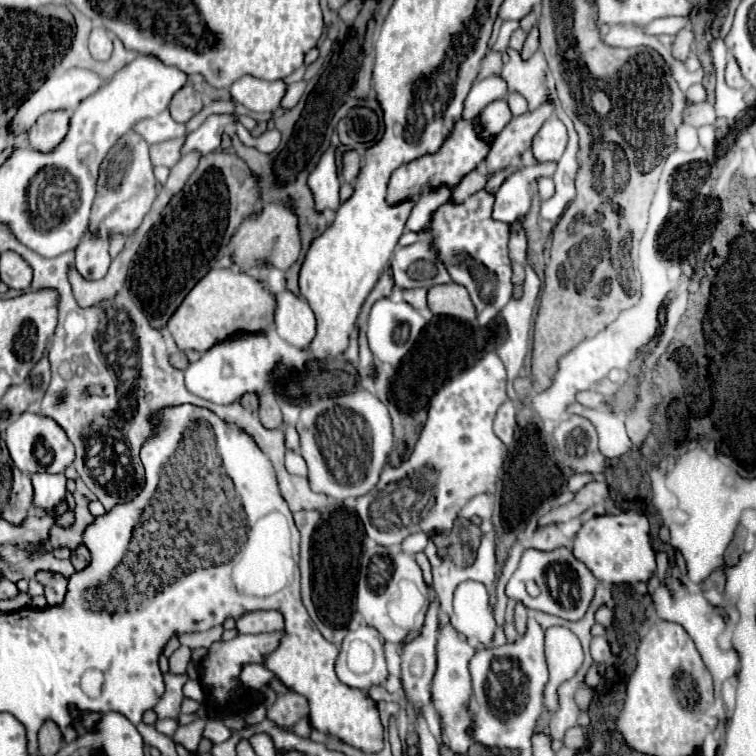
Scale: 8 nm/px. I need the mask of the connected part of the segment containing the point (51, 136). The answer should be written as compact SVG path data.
M68 111L44 113L30 129L30 147L36 151L42 151L42 153L54 151L66 137L68 125L70 125Z

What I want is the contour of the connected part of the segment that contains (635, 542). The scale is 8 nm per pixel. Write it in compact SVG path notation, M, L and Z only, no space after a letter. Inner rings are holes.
M628 511L618 515L602 515L592 517L586 525L582 525L580 533L576 535L574 555L590 567L594 577L604 583L638 583L650 581L656 573L654 551L650 545L650 525L642 511Z

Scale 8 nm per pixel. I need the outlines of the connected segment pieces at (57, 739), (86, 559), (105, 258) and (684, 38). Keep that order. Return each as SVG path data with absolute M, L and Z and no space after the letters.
M46 721L38 733L38 743L40 743L40 753L42 755L54 755L60 745L62 745L64 737L62 737L62 731L58 729L58 725L54 721Z
M78 547L74 553L72 553L72 563L78 571L86 569L90 565L90 551L86 547Z
M90 233L84 235L82 243L76 249L76 271L84 279L102 279L108 273L110 255L106 239L92 239Z
M688 27L680 29L676 39L674 39L674 45L672 45L672 55L676 59L686 59L690 53L692 53L692 45L694 45L694 33L688 31Z

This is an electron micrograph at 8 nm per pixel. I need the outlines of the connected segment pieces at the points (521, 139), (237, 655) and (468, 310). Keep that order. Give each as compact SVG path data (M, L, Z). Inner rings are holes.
M544 101L536 111L512 117L510 123L496 135L494 147L490 149L490 159L486 159L486 167L490 167L490 177L504 171L508 165L516 161L516 157L522 151L530 149L534 135L552 115L554 115L554 103Z
M284 629L272 631L272 633L258 633L258 635L238 635L232 641L214 641L210 645L208 655L200 661L200 667L198 667L200 681L208 693L206 707L208 707L210 717L226 715L236 709L254 707L260 703L260 693L244 691L238 675L246 663L260 663L262 665L266 661L266 657L280 645L282 637L284 637ZM240 697L244 697L244 699L240 699Z
M458 283L430 287L428 289L428 307L436 315L450 315L456 319L466 319L466 321L476 319L476 309L470 301L470 295Z

